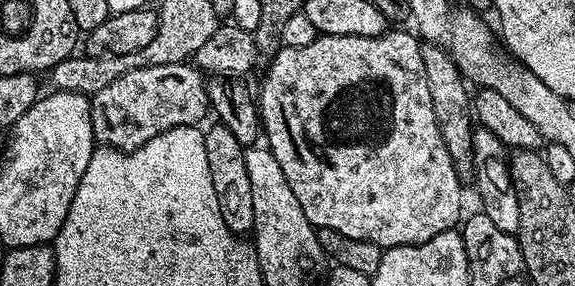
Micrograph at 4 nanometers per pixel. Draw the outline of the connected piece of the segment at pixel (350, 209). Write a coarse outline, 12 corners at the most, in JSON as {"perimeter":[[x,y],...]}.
{"perimeter":[[317,35],[258,88],[317,230],[453,231],[421,41]]}

